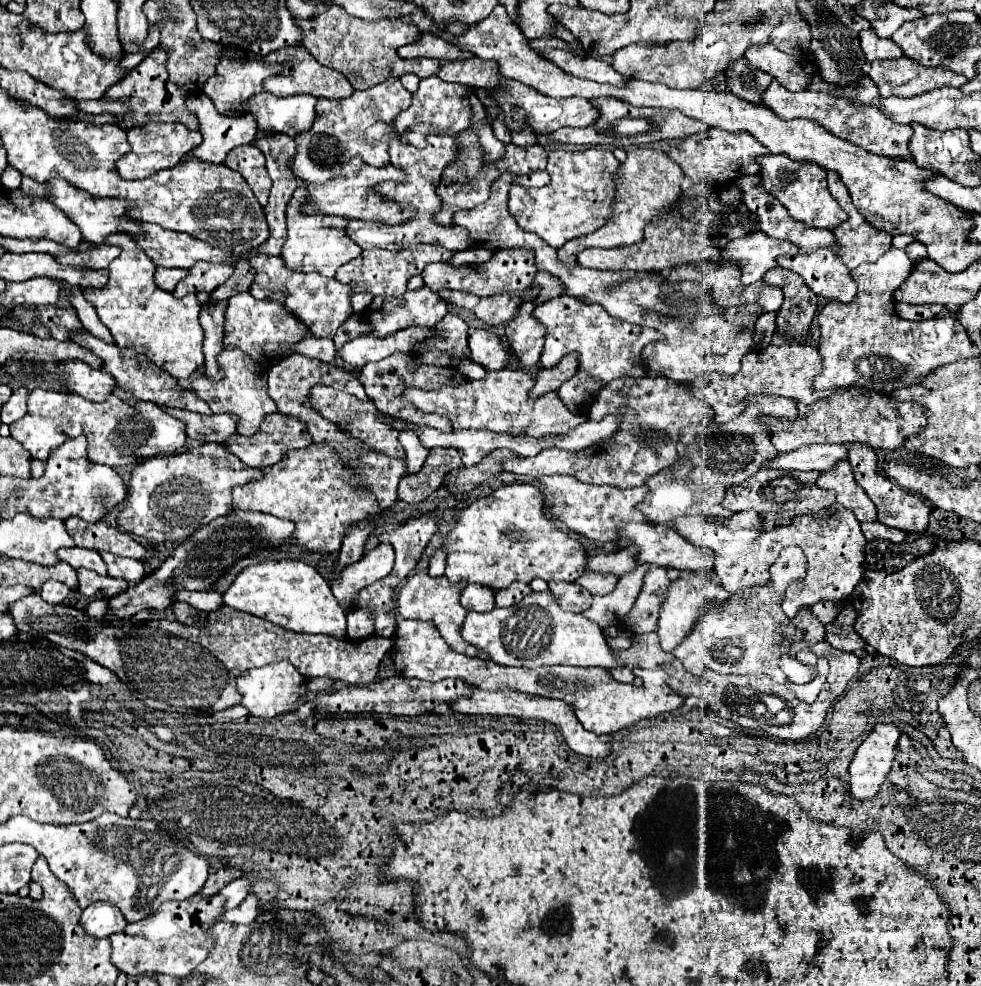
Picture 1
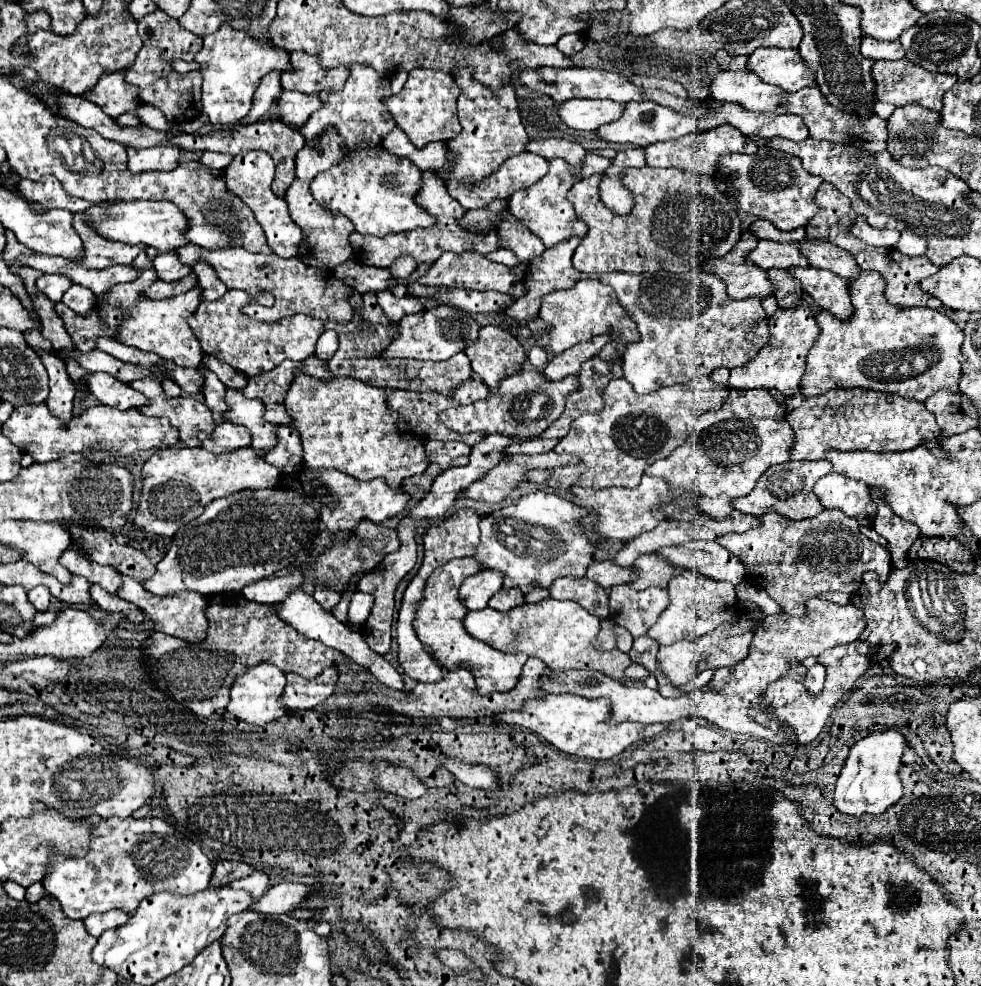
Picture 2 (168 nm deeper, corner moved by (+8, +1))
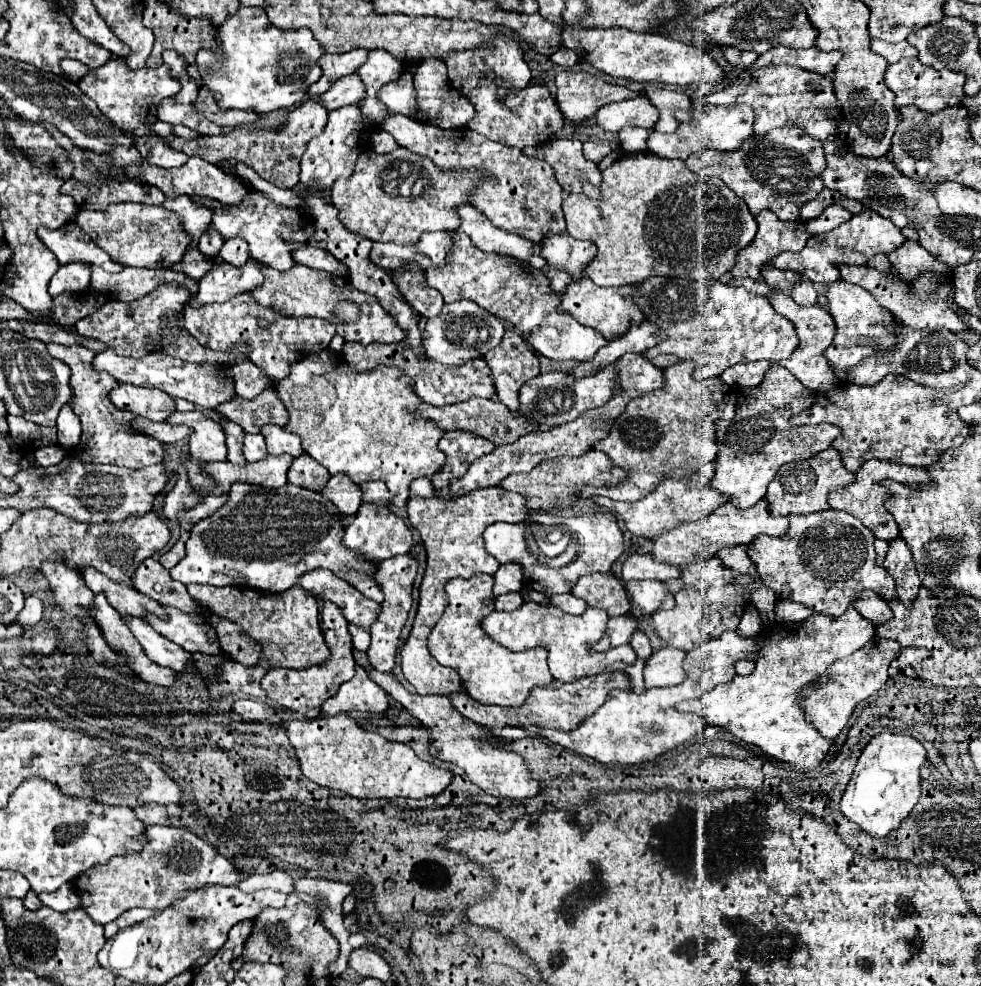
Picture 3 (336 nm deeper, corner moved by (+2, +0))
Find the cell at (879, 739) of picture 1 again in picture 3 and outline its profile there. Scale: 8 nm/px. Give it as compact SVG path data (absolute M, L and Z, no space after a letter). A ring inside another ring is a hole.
M878 734L862 750L854 774L842 794L840 810L870 836L888 836L910 814L920 796L920 766L926 762L924 746L902 734Z

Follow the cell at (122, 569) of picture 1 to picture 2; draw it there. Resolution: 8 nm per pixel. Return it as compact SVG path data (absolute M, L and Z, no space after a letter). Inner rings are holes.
M122 575L122 579L124 579L124 585L120 587L118 597L122 597L128 603L134 603L144 613L148 613L148 617L154 623L154 631L160 631L160 633L184 639L188 643L202 643L206 639L208 619L206 619L206 613L204 613L204 605L206 605L206 597L204 595L194 593L194 591L180 591L180 593L174 593L174 595L160 597L160 595L148 593L140 583L132 581L130 577Z

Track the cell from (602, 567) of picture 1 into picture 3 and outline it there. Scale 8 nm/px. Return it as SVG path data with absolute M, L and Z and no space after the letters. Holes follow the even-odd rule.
M760 500L752 508L746 510L736 510L732 504L722 504L718 510L714 510L706 520L700 522L682 522L670 530L664 530L652 540L652 550L650 556L660 562L668 562L674 566L682 564L692 564L696 560L706 560L712 558L718 550L728 548L728 546L738 546L738 544L748 544L752 538L760 534L768 536L782 536L786 532L788 520L786 518L772 518L768 514L766 502Z

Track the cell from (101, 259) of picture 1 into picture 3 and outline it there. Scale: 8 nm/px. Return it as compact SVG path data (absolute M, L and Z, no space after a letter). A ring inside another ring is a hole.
M120 202L108 206L104 212L78 210L76 224L94 238L102 250L122 266L138 268L168 268L170 264L182 260L190 236L180 228L178 216L162 206L142 206L134 202Z

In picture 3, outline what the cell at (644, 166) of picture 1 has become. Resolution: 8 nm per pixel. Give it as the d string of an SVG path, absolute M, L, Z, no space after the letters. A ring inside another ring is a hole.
M546 264L546 266L542 268L542 272L548 276L548 280L550 280L550 290L552 290L552 292L562 294L564 288L572 282L572 274L568 274L566 270L558 270L558 268L550 266L550 264Z

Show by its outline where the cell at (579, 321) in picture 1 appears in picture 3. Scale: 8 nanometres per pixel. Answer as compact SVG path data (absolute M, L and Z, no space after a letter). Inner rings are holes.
M582 278L580 282L572 282L566 292L560 296L560 306L558 312L566 312L574 316L580 324L590 326L598 330L606 340L614 340L622 334L628 332L632 324L640 324L644 320L642 312L638 306L632 302L634 296L634 286L614 286L614 288L600 288L590 278Z

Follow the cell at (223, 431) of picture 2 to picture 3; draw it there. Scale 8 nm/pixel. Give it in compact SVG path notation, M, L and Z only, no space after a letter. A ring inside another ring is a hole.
M244 434L244 446L242 446L242 454L248 462L256 462L260 458L266 456L266 444L264 444L264 436L262 434Z

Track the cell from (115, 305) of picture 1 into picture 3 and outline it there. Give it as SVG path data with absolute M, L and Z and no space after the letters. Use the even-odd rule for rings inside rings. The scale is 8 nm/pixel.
M250 258L244 266L230 266L228 262L218 260L210 272L200 278L198 294L189 299L188 306L200 308L208 302L224 302L226 298L254 290L260 284L262 272L254 258Z

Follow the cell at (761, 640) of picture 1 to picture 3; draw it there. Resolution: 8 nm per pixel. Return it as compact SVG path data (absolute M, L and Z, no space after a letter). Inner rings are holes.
M660 648L648 658L648 664L644 668L644 682L646 688L654 686L676 686L686 678L684 670L684 658L686 652L678 648Z

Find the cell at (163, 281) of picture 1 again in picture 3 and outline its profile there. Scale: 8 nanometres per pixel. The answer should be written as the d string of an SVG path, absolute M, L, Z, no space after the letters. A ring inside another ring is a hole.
M198 250L186 252L180 262L176 262L174 266L170 266L170 270L182 272L182 274L186 274L192 280L200 280L210 268L212 268L212 262L202 252L198 252Z

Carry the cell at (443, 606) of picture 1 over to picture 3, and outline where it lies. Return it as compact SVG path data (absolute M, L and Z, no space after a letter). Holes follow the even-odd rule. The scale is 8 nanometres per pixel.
M474 574L468 580L452 578L452 582L446 582L448 606L428 636L428 650L442 666L458 672L462 686L474 700L482 704L520 706L534 686L550 684L552 674L546 664L548 652L544 648L512 652L486 636L480 622L494 610L492 584L494 580L488 574Z

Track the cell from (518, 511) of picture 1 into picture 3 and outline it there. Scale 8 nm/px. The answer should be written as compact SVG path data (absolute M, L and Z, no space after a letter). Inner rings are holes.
M534 512L518 524L494 522L484 532L486 550L500 562L518 562L524 570L524 588L554 596L570 592L578 578L592 572L608 572L622 554L622 532L610 512ZM558 536L558 538L556 538ZM550 546L554 558L550 558ZM560 548L564 550L560 552ZM548 552L548 554L546 554Z

